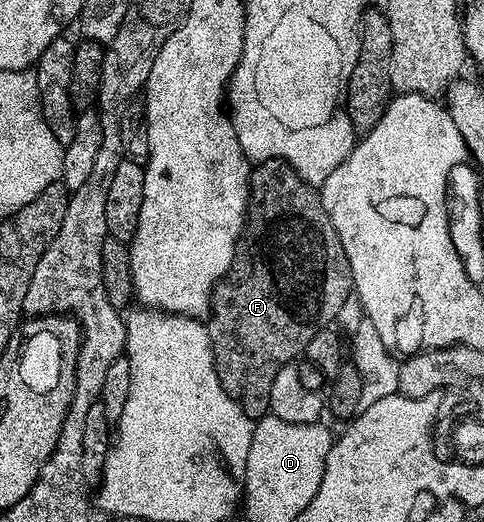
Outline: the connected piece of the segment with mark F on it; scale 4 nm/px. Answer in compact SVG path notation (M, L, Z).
M260 160L251 169L251 195L247 198L247 219L242 236L235 246L235 257L229 266L229 270L215 284L215 292L211 295L211 311L205 327L211 339L211 349L215 359L217 378L224 390L233 397L245 410L245 414L252 422L268 415L271 403L269 394L273 390L273 378L286 366L286 364L298 361L304 355L312 340L313 334L321 330L319 324L322 320L331 320L343 308L343 303L353 292L351 283L351 267L349 258L345 258L345 250L341 246L341 238L337 238L337 230L333 230L333 222L329 222L329 214L323 205L323 197L318 191L313 190L312 185L307 184L283 160Z

